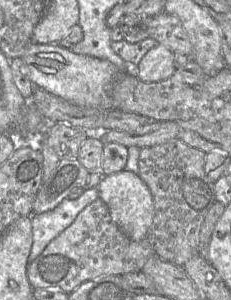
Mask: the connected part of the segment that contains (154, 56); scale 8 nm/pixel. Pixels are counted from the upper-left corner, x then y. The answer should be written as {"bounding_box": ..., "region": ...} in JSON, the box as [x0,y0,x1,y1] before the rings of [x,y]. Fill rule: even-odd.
{"bounding_box":[136,43,175,82],"region":[[[158,43],[141,59],[136,76],[143,82],[159,82],[168,79],[175,72],[174,53]]]}

